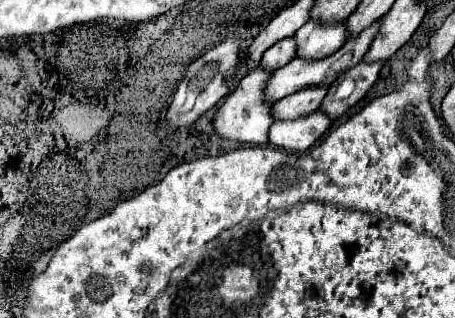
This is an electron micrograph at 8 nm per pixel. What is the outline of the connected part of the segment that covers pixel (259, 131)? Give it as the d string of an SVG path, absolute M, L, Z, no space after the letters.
M257 68L251 74L247 74L239 86L225 98L225 102L221 104L221 108L217 110L215 118L213 118L213 130L217 136L225 138L225 140L235 140L235 142L247 142L247 144L267 144L267 134L269 134L269 126L273 124L271 118L271 104L263 102L263 84L267 82L267 78L271 76L271 72Z

